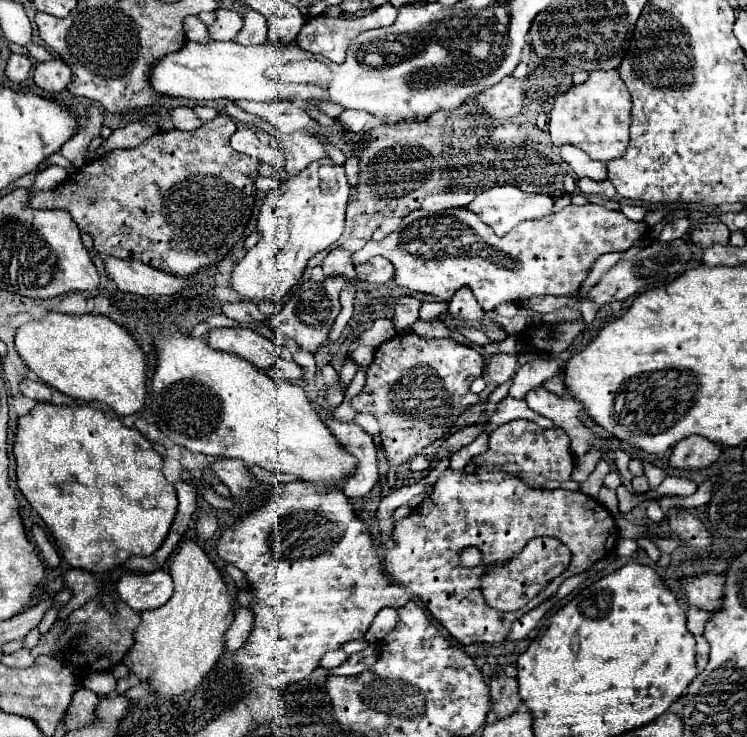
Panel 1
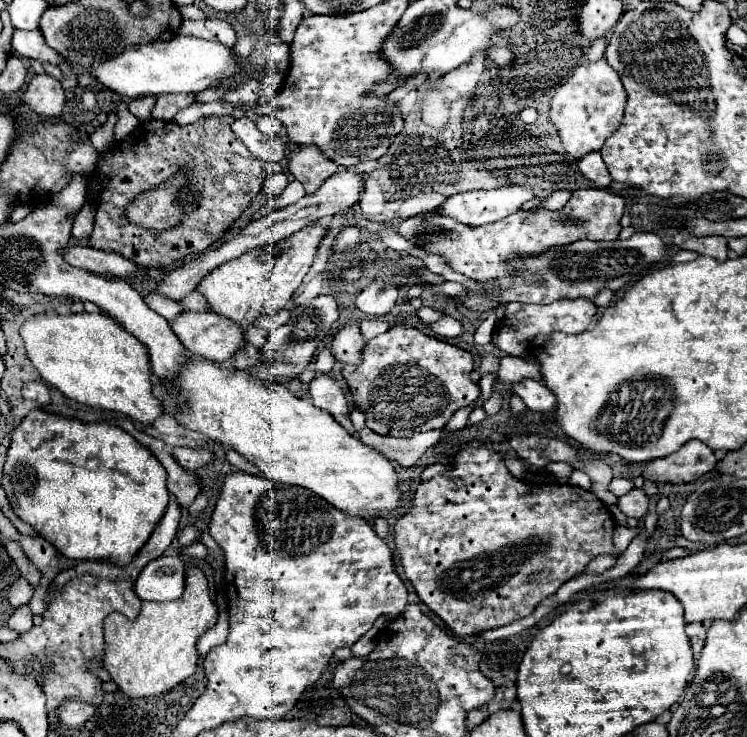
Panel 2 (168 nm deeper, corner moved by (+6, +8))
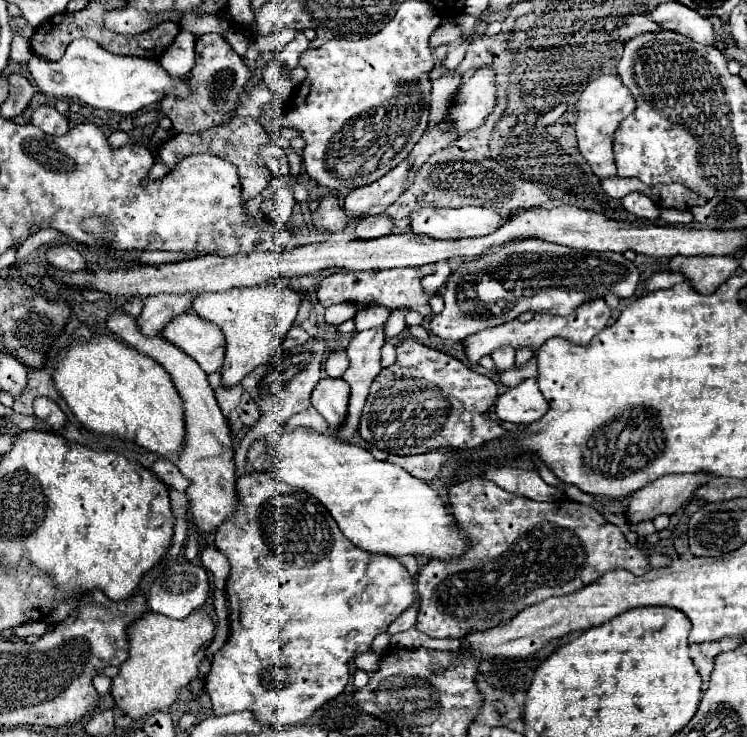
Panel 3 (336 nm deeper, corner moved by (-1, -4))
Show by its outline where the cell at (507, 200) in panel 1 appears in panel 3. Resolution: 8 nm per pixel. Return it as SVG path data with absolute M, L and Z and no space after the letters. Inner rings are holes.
M421 206L411 212L411 230L441 240L487 236L505 222L493 208L433 208Z

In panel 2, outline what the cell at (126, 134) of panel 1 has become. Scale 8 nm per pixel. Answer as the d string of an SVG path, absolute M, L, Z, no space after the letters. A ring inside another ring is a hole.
M144 96L144 98L134 98L128 106L130 106L130 112L138 118L138 120L150 120L152 118L152 108L156 104L156 98L154 96Z

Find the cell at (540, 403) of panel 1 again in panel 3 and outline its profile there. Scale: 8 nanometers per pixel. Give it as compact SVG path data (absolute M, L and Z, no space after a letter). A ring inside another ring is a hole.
M531 378L515 388L505 390L501 396L497 396L497 402L495 402L495 414L499 420L525 424L525 426L531 422L537 422L547 410L549 410L549 404L539 392L537 382Z

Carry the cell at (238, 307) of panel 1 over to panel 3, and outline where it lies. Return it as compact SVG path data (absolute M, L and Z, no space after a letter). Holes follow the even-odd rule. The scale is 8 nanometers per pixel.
M293 326L293 328L289 330L289 334L285 336L285 340L283 340L283 350L289 350L289 348L299 346L299 344L305 344L307 340L309 340L309 334L307 334L303 328Z

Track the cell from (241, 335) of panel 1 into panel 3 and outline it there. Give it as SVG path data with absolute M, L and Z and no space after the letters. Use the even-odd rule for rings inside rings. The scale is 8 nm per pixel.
M193 312L175 316L165 324L161 336L191 356L207 374L217 372L223 364L225 340L221 330L215 324L201 320Z

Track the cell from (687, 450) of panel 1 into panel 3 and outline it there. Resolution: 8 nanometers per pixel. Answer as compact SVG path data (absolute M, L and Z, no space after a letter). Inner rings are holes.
M669 474L657 478L653 484L637 490L627 506L627 522L639 524L653 520L661 514L675 514L689 498L699 482L705 482L707 474Z

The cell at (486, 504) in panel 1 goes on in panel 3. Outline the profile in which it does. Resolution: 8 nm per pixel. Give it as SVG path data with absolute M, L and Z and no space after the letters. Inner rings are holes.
M471 478L467 482L461 482L457 486L453 486L449 490L449 512L455 516L455 520L461 524L461 528L467 532L467 536L473 540L471 548L459 556L459 558L453 558L449 562L441 562L441 560L429 560L427 566L423 566L419 570L419 576L417 576L417 592L421 596L421 610L419 610L419 616L417 616L417 630L431 636L431 638L461 638L469 632L475 632L475 630L487 630L487 628L493 628L495 624L501 624L501 622L507 622L509 618L513 618L517 612L521 612L521 608L527 608L527 606L533 606L545 598L551 598L551 596L563 596L563 594L571 594L571 592L577 592L581 590L583 586L595 582L597 578L601 578L605 572L609 570L615 570L615 568L625 568L633 574L645 574L647 570L651 570L649 566L649 558L645 556L643 548L639 544L631 544L625 534L611 522L607 522L603 518L603 514L599 514L595 508L591 506L585 506L585 504L579 504L579 502L573 502L573 500L559 500L559 502L535 502L535 500L529 500L529 498L523 498L523 496L517 496L517 494L509 494L505 492L503 488L499 488L497 484L485 480L485 478Z

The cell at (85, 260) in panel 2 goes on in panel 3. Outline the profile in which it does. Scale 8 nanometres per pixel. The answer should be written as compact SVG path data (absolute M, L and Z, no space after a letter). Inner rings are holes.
M55 244L47 250L47 262L53 266L53 268L59 268L59 270L67 270L67 272L77 272L81 268L87 268L87 262L85 258L73 250L69 244Z

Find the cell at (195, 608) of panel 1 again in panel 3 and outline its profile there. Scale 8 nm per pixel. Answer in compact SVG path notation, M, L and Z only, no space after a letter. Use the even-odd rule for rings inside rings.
M195 610L183 620L173 620L163 614L149 612L129 628L127 636L129 656L119 666L119 674L113 678L111 696L125 716L141 718L151 714L153 708L167 710L171 704L177 702L179 690L189 686L189 682L199 672L199 664L205 656L195 654L213 640L215 624L201 610Z

